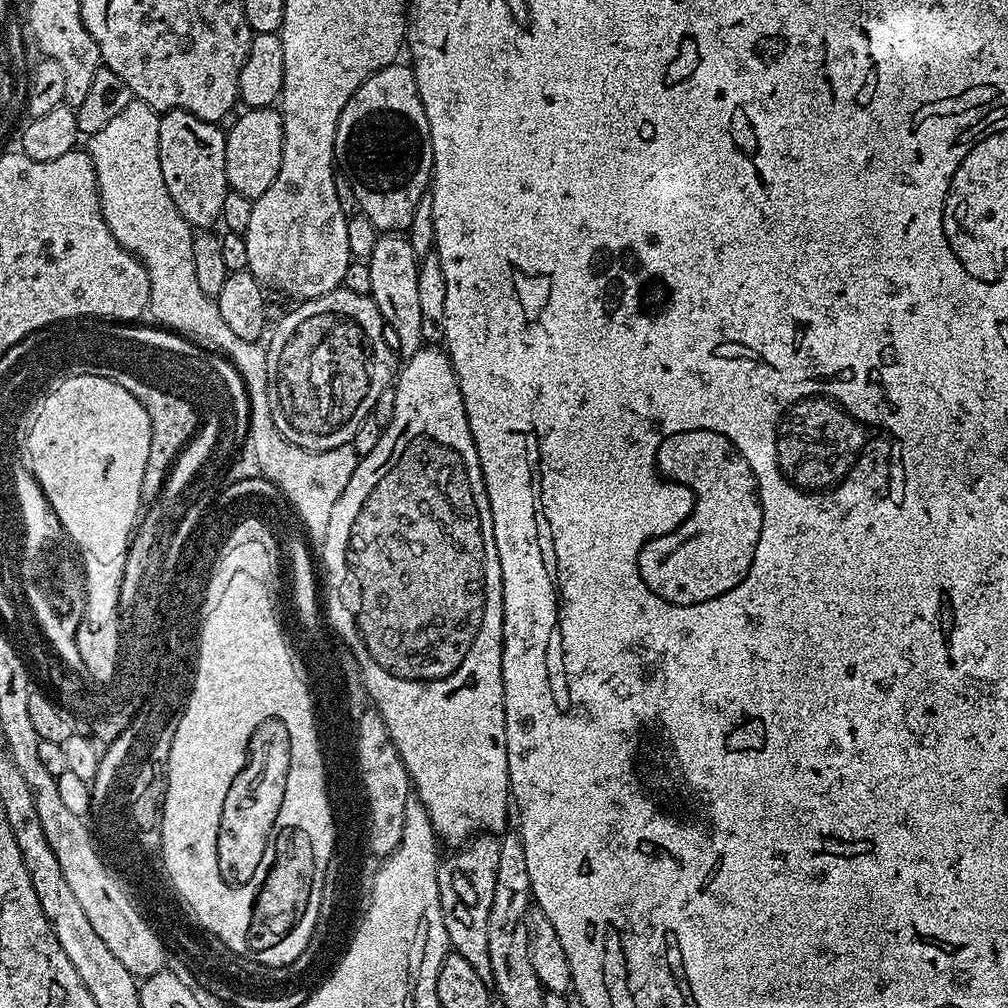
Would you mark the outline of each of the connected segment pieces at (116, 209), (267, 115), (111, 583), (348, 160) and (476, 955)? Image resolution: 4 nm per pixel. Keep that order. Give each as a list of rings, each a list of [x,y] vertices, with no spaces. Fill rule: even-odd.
[[[133,99],[126,107],[117,114],[106,126],[102,126],[102,130],[98,130],[92,136],[87,137],[86,151],[88,156],[94,162],[94,170],[96,171],[96,181],[98,182],[98,190],[100,191],[100,213],[106,222],[106,226],[110,230],[110,234],[114,234],[114,238],[132,255],[136,256],[142,263],[150,280],[150,298],[148,299],[149,317],[153,316],[155,323],[162,329],[167,329],[170,332],[175,332],[177,335],[191,340],[194,344],[200,345],[203,349],[208,349],[209,352],[214,352],[220,356],[224,356],[228,361],[235,361],[236,356],[260,356],[263,357],[266,352],[263,343],[247,340],[234,334],[234,330],[230,330],[228,325],[222,318],[222,310],[218,310],[215,299],[213,297],[202,294],[202,290],[198,290],[198,277],[194,274],[194,250],[192,249],[192,237],[194,229],[192,225],[182,218],[182,214],[178,214],[178,206],[174,206],[174,198],[170,198],[170,190],[166,190],[166,178],[162,178],[162,166],[158,158],[158,126],[160,125],[161,113],[155,112],[150,106],[146,106],[146,102]]]
[[[275,107],[249,108],[226,132],[226,178],[229,189],[252,201],[270,190],[270,182],[278,178],[282,166],[282,142],[284,127],[279,111]]]
[[[66,377],[55,385],[39,401],[39,407],[35,410],[32,425],[28,429],[26,451],[28,450],[27,467],[31,469],[35,480],[40,484],[43,499],[52,508],[59,520],[61,529],[68,528],[68,536],[84,551],[84,572],[82,568],[82,579],[89,589],[111,588],[117,590],[122,586],[124,571],[126,570],[126,560],[129,545],[132,543],[134,529],[138,524],[138,517],[141,515],[140,491],[144,488],[144,476],[148,472],[148,459],[150,447],[150,419],[147,418],[146,410],[133,394],[124,390],[122,386],[112,381],[108,377]]]
[[[397,62],[370,74],[346,102],[338,118],[334,138],[334,164],[339,175],[350,182],[359,215],[374,222],[377,233],[403,233],[412,224],[418,202],[429,191],[432,182],[432,139],[426,122],[426,110],[420,101],[416,79],[407,63]]]
[[[477,834],[459,845],[448,857],[439,861],[436,869],[440,909],[446,922],[446,934],[451,951],[462,954],[482,978],[492,984],[490,942],[486,942],[486,922],[490,922],[490,906],[494,902],[494,878],[498,878],[500,840],[492,834]]]

